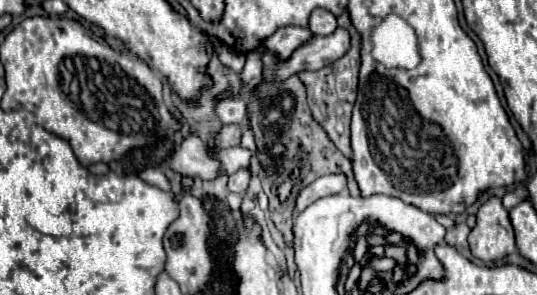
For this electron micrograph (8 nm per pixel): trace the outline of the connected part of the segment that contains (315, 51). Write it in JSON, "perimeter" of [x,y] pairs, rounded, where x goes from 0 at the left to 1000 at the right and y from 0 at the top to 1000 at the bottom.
{"perimeter":[[[629,92],[618,119],[596,125],[585,119],[581,146],[566,146],[536,214],[507,214],[507,186],[492,173],[492,159],[480,166],[488,180],[492,207],[492,275],[521,275],[536,254],[559,247],[559,241],[592,241],[596,227],[607,227],[611,214],[622,214],[652,166],[652,112],[637,92]]]}

